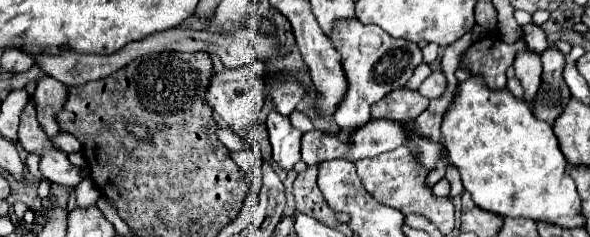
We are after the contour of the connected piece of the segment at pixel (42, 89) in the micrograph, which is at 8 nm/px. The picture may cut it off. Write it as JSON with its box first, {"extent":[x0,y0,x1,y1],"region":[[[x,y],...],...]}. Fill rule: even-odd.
{"extent":[33,76,65,138],"region":[[[51,76],[37,82],[33,102],[35,102],[35,110],[37,110],[37,120],[49,138],[59,132],[57,122],[53,122],[53,110],[61,110],[63,100],[65,100],[65,84],[63,82],[57,82]]]}

